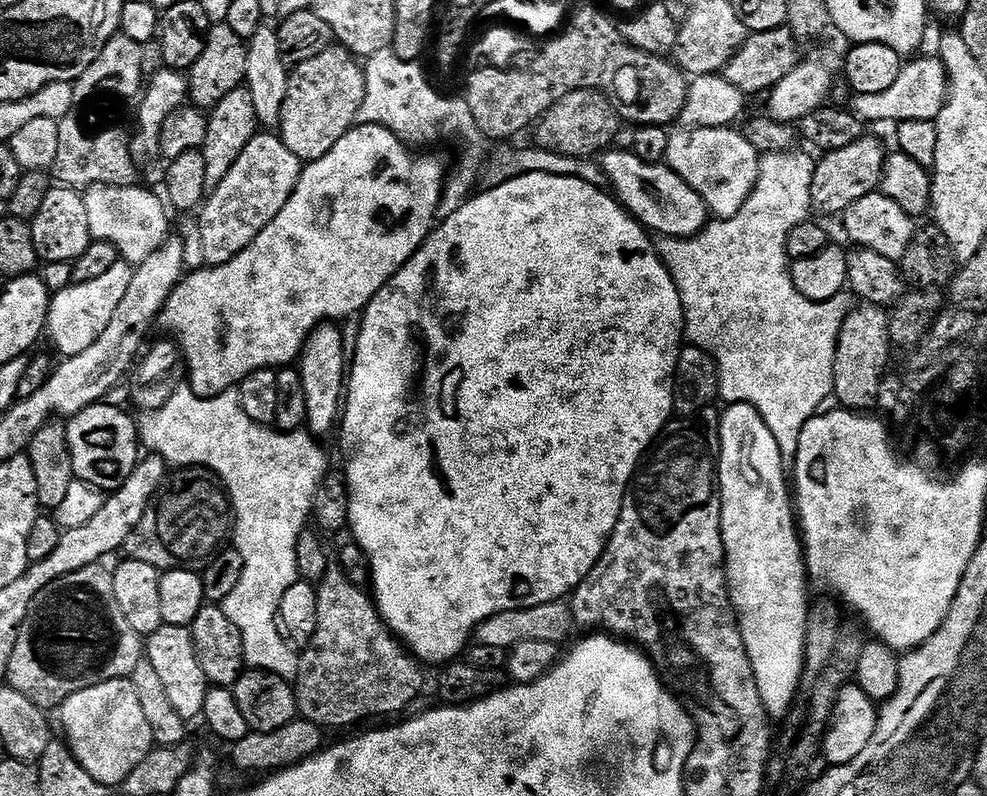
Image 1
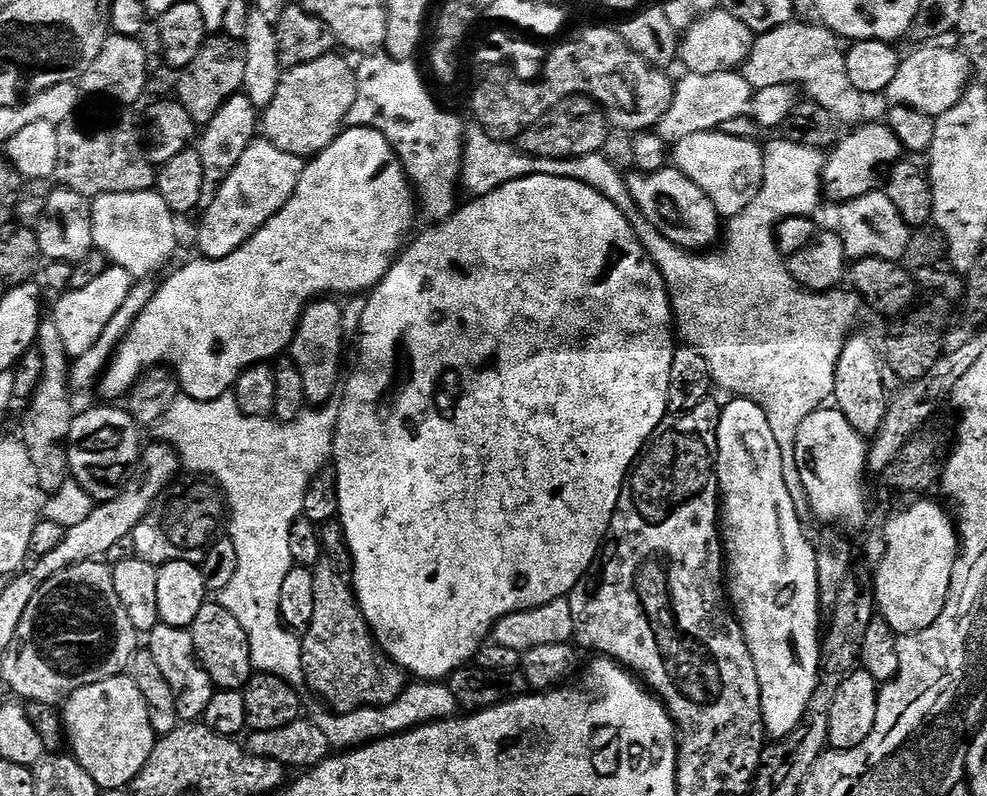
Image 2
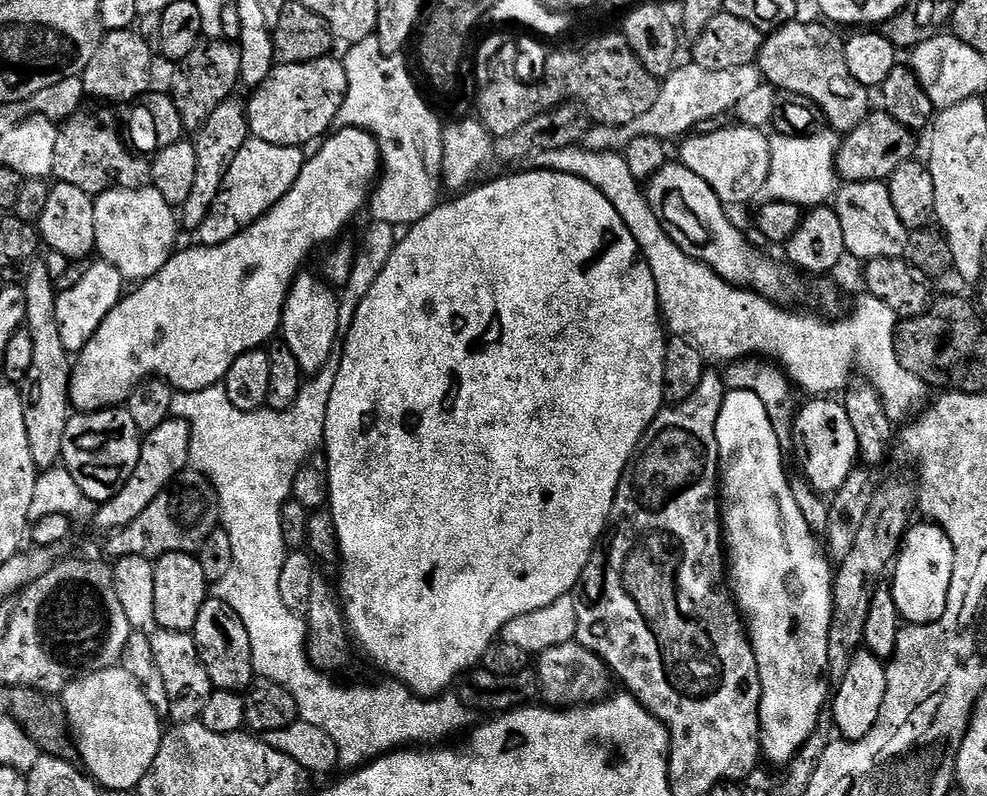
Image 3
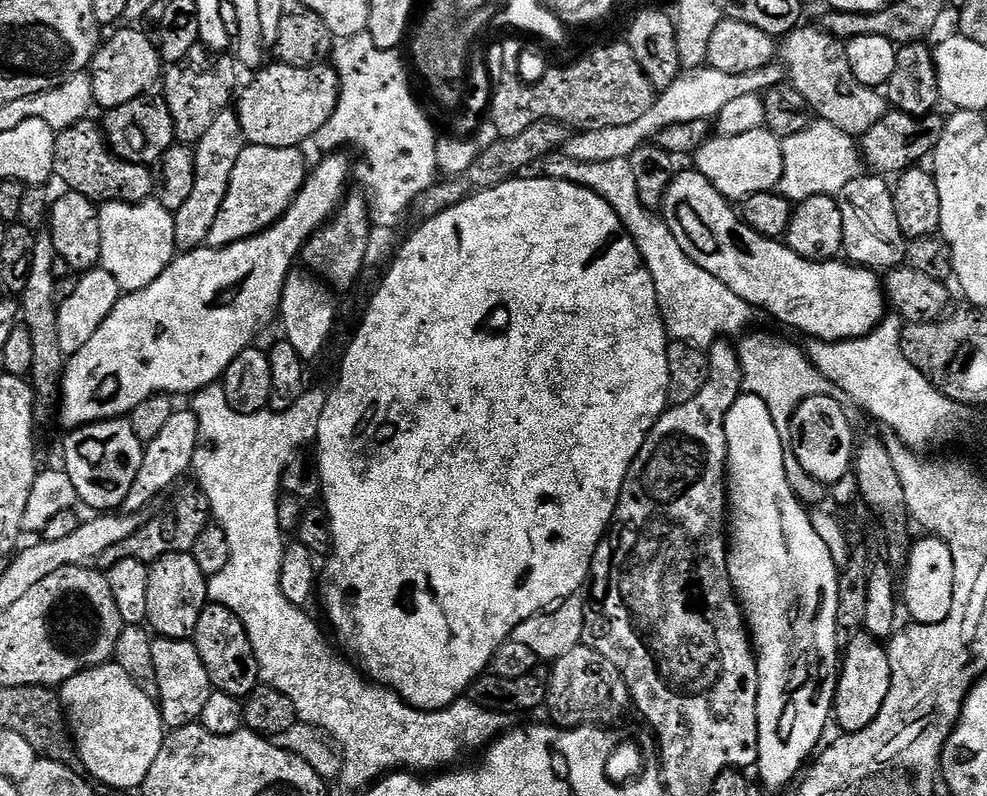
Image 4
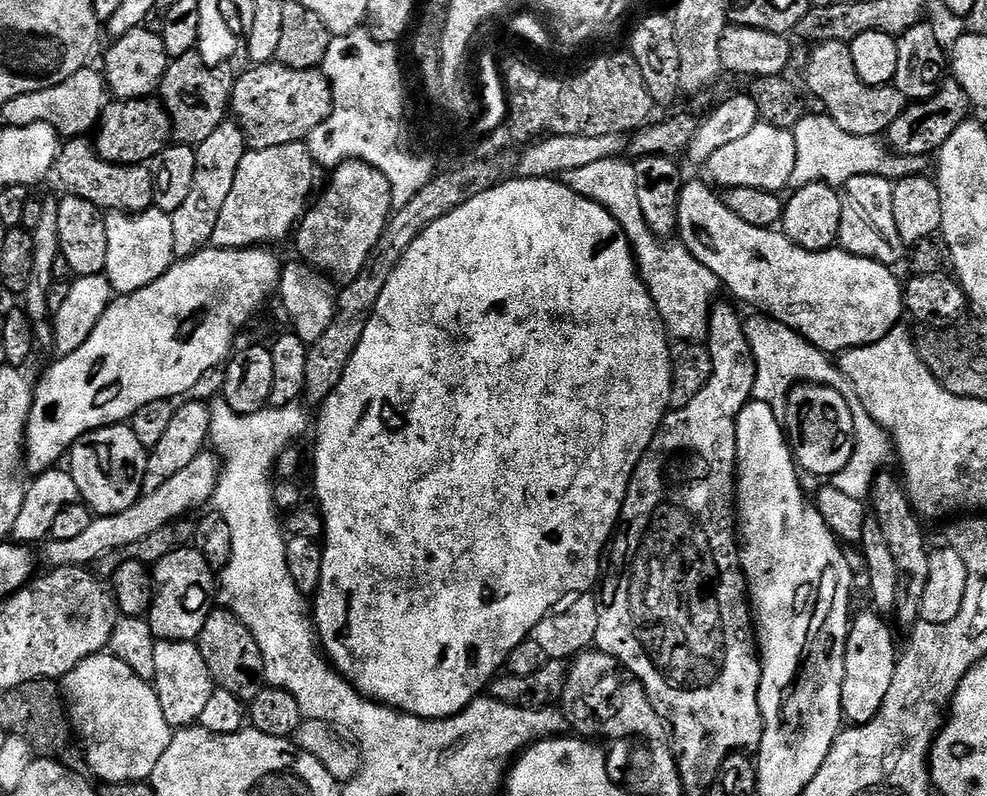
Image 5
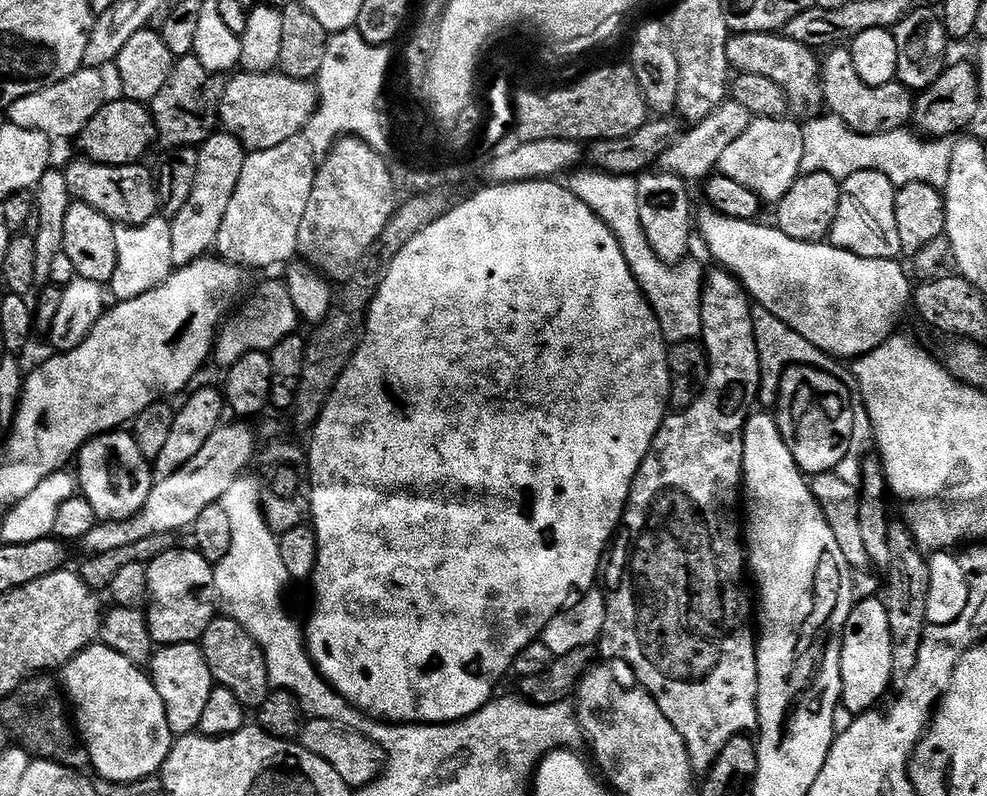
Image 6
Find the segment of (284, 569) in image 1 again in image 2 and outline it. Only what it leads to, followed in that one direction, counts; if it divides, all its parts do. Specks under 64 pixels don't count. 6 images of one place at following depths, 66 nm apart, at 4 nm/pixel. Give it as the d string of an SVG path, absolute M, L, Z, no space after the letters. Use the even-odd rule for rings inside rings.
M181 394L174 402L174 406L170 406L170 410L166 410L166 414L160 419L158 425L158 431L160 431L159 439L163 441L163 443L170 444L173 448L178 450L181 465L183 465L187 471L188 468L192 471L189 473L203 474L205 477L211 478L219 485L223 495L226 497L226 504L230 509L230 520L232 516L232 525L229 526L227 535L234 542L234 550L238 550L238 574L234 574L234 579L230 581L230 586L226 586L218 593L218 603L226 610L230 610L230 614L234 614L234 618L238 618L238 622L242 622L242 630L246 630L246 638L250 642L250 658L252 659L253 669L255 669L257 673L265 676L277 676L278 678L282 678L286 683L293 686L304 684L302 640L297 633L293 632L292 629L284 623L282 617L280 617L282 582L286 582L286 574L290 574L290 570L294 567L292 555L290 554L290 530L294 526L294 522L301 519L304 515L304 499L306 498L306 490L310 486L310 482L323 468L329 467L330 461L333 459L332 443L336 437L337 415L338 412L335 407L320 406L315 410L305 410L301 412L294 420L283 421L262 416L247 416L238 406L235 395L232 394L219 396L217 400L195 400L194 398Z

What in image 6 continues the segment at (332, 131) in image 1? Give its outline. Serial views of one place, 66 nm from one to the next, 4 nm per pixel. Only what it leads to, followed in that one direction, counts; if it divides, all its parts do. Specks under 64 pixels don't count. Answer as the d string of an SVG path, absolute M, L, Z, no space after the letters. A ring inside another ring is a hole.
M240 70L232 78L229 84L223 85L220 93L218 120L223 131L236 137L248 152L270 150L274 146L282 146L282 142L297 139L307 129L313 114L316 113L318 92L307 80L295 80L279 70Z

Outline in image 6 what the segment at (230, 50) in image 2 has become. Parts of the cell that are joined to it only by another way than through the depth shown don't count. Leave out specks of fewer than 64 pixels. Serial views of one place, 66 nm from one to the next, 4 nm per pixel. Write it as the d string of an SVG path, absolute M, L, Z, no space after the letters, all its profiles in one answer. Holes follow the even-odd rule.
M195 54L179 57L175 61L170 78L162 90L150 102L150 111L156 117L159 143L169 144L175 150L181 146L196 146L208 140L218 128L220 93L222 84L213 73L198 62Z

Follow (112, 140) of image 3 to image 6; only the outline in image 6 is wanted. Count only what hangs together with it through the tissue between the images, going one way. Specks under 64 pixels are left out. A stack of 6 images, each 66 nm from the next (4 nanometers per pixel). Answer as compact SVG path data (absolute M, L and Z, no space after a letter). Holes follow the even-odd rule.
M77 158L69 168L63 169L68 188L79 203L94 206L117 226L145 224L158 216L156 176L143 163L126 166L94 164L91 160Z

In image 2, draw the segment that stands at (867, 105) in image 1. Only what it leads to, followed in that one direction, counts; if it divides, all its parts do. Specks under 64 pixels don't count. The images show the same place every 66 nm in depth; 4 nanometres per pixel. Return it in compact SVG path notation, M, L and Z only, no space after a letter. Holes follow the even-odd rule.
M920 46L917 52L905 55L900 61L900 69L890 82L886 96L892 99L893 105L907 104L927 116L946 114L962 97L964 89L969 87L968 72L970 61L963 51L952 48L932 48L936 46Z

